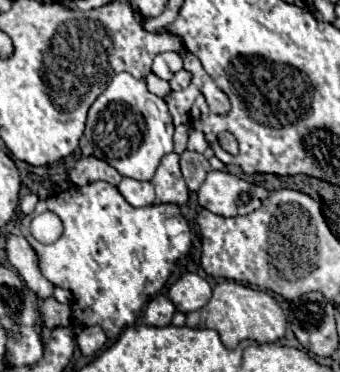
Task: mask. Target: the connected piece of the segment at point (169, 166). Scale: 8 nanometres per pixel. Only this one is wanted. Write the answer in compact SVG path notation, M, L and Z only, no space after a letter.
M174 152L160 160L152 184L156 188L156 204L186 204L188 202L188 188L180 174L178 158Z

